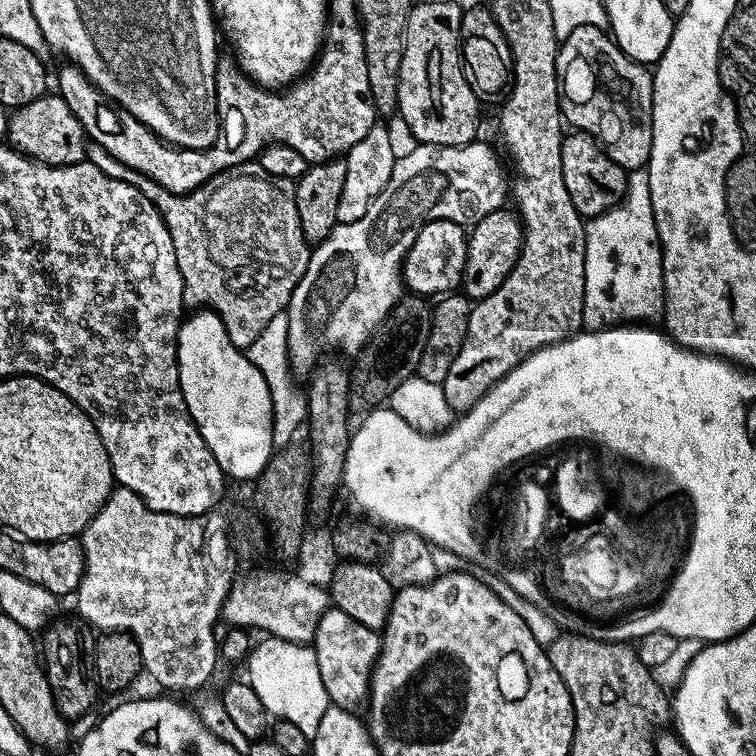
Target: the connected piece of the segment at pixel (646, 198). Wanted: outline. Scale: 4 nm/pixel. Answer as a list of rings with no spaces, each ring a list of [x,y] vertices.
[[[629,171],[624,197],[600,216],[591,217],[584,225],[584,233],[586,294],[582,302],[583,327],[595,330],[659,321],[664,314],[664,275],[647,171]]]

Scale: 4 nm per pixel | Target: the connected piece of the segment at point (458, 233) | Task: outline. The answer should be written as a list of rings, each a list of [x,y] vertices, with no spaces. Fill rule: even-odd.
[[[430,220],[415,229],[412,244],[404,256],[402,284],[409,293],[425,298],[448,294],[464,279],[464,262],[468,253],[465,229],[449,220]],[[436,292],[436,293],[435,293]],[[433,295],[433,296],[432,296]]]

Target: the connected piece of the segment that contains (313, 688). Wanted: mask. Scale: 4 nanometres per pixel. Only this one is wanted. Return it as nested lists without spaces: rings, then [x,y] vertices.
[[[264,638],[253,647],[247,661],[247,683],[252,685],[254,694],[262,698],[269,717],[294,722],[303,734],[311,738],[322,722],[322,714],[330,706],[326,686],[322,686],[322,674],[318,674],[318,658],[315,647],[295,644],[289,640]]]

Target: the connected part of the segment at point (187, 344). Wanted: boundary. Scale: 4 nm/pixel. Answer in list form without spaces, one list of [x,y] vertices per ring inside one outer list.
[[[196,310],[192,317],[185,319],[180,325],[180,333],[176,336],[176,357],[180,371],[180,389],[186,398],[188,413],[202,434],[210,454],[224,471],[225,477],[236,480],[255,481],[261,470],[268,465],[272,457],[272,418],[274,405],[272,391],[266,386],[266,378],[248,361],[241,349],[235,348],[226,334],[226,326],[222,326],[222,318],[211,310]]]

